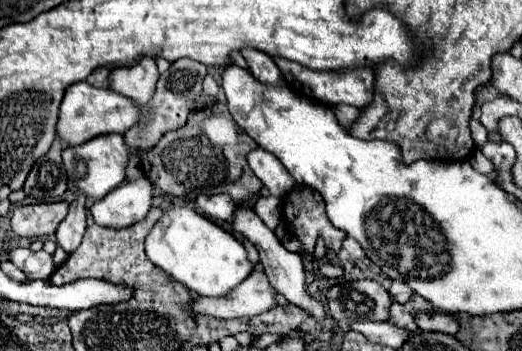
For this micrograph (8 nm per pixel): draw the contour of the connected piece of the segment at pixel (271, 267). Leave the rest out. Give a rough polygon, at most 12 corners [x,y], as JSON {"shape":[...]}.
{"shape":[[237,209],[233,229],[259,251],[273,287],[317,323],[325,303],[305,285],[291,253],[251,209]]}

